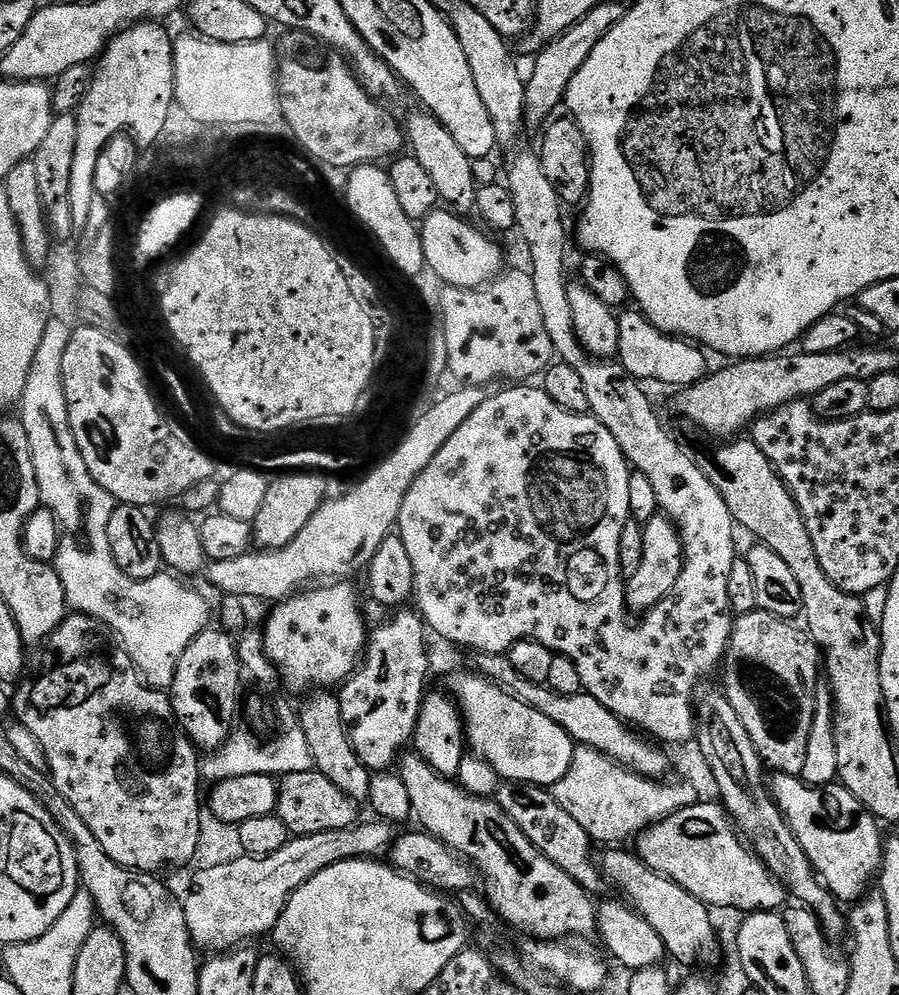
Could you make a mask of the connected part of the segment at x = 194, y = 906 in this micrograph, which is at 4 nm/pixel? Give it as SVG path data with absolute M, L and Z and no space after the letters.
M379 818L373 819L373 821L373 824L362 825L363 823L361 823L359 826L346 830L330 830L322 834L298 836L289 839L288 844L282 846L282 850L278 850L278 854L270 854L269 856L243 855L236 861L226 862L225 865L196 872L192 877L191 892L182 901L186 914L186 926L192 935L192 943L196 945L197 949L209 948L207 950L209 953L219 954L247 945L252 942L255 936L267 937L275 928L290 897L306 881L314 878L314 874L318 874L323 868L328 868L331 864L337 864L343 860L362 860L387 853L394 843L393 825Z

